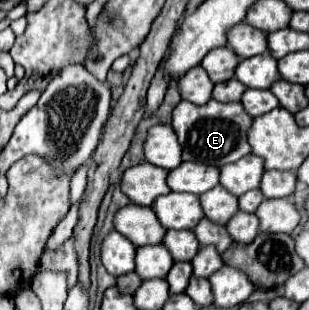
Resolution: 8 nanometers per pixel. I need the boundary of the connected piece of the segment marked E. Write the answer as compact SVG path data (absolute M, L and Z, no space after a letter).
M210 99L200 107L190 101L180 101L172 111L172 127L182 145L182 159L214 167L234 163L250 153L248 131L252 121L254 119L246 113L242 103L220 103L216 99Z

